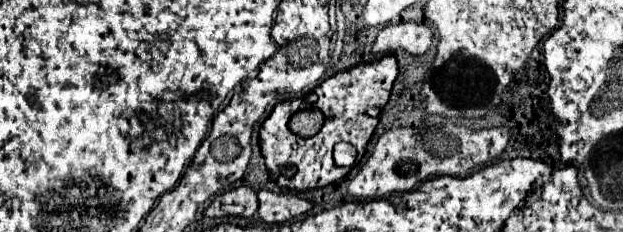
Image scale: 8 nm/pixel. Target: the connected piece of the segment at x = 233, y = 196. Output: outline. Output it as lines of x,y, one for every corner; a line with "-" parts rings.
240,186
240,188
234,188
234,190
228,190
228,192
220,194
216,198
216,202
210,204
210,208
206,210
206,214
208,216
218,216
218,212
214,208
218,208
222,202
242,204
246,208
246,216
252,216
258,210
258,196
256,196
256,192
252,188
246,188
246,186

